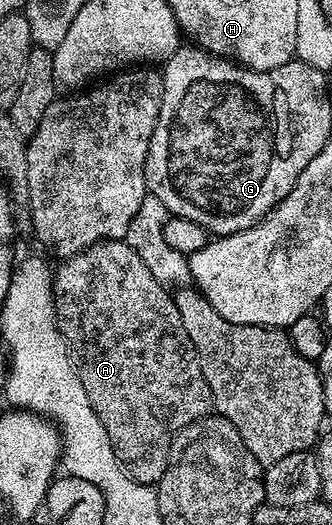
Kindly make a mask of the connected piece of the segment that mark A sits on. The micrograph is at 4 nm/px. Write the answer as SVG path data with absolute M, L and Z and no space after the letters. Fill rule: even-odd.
M104 239L80 253L76 253L71 259L61 260L53 272L53 288L58 328L70 349L74 368L78 370L80 377L80 385L84 385L84 393L88 393L88 401L92 405L92 409L96 409L96 417L100 417L100 421L108 433L108 441L112 441L112 449L116 453L120 465L136 482L156 485L164 477L164 469L168 465L170 446L174 436L179 431L183 431L189 423L206 418L212 411L208 381L204 381L204 373L200 369L200 357L196 353L192 337L188 337L188 332L184 330L184 321L180 321L180 313L174 304L173 294L160 281L156 281L156 277L152 277L152 273L148 273L148 265L144 265L144 261L140 261L140 257L136 257L136 253L121 239ZM110 267L118 267L118 287L114 284L114 275L110 272Z

